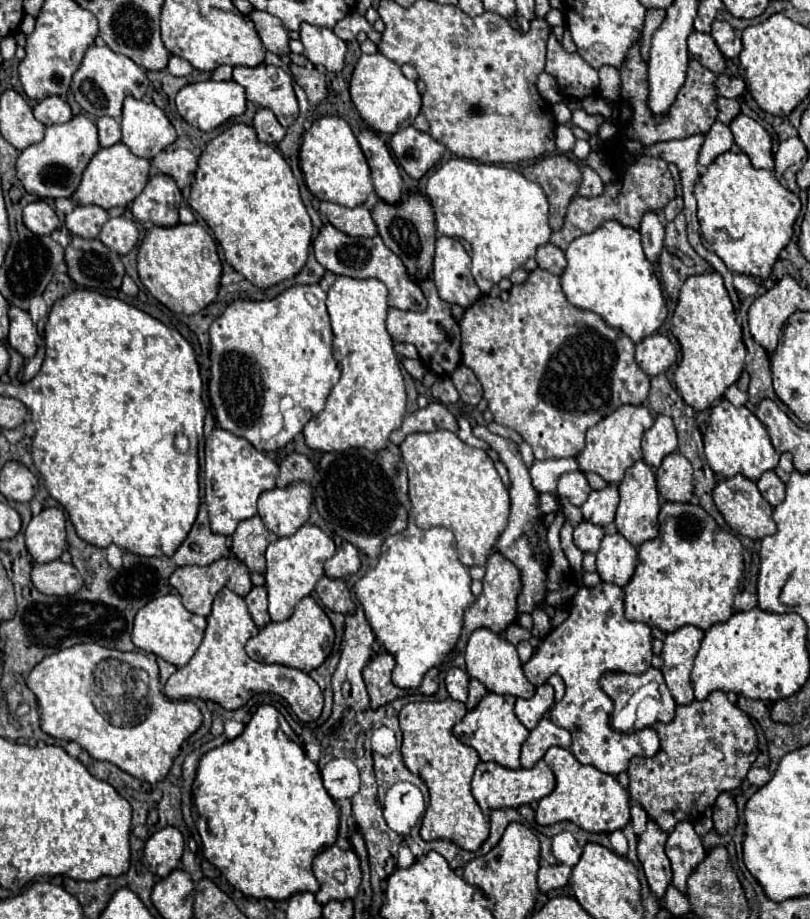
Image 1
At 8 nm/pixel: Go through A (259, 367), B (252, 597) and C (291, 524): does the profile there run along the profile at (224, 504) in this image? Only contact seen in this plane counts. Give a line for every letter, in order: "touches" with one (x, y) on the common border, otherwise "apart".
A: touches (245, 439)
B: apart
C: touches (258, 499)

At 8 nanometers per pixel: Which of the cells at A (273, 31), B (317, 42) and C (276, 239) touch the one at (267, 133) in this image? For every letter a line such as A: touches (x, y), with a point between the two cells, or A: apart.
A: apart
B: apart
C: touches (261, 140)

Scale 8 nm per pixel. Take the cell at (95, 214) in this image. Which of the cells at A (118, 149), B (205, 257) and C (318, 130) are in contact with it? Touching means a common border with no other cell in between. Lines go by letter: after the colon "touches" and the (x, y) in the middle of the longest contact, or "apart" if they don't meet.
A: touches (95, 205)
B: apart
C: apart

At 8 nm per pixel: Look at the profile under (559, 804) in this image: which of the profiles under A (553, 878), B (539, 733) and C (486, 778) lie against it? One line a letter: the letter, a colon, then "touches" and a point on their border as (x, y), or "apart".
A: apart
B: touches (555, 745)
C: touches (554, 778)

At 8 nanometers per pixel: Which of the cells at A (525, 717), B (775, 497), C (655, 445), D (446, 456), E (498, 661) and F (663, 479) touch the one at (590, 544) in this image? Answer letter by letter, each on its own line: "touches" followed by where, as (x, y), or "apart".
A: apart
B: apart
C: apart
D: apart
E: apart
F: apart

